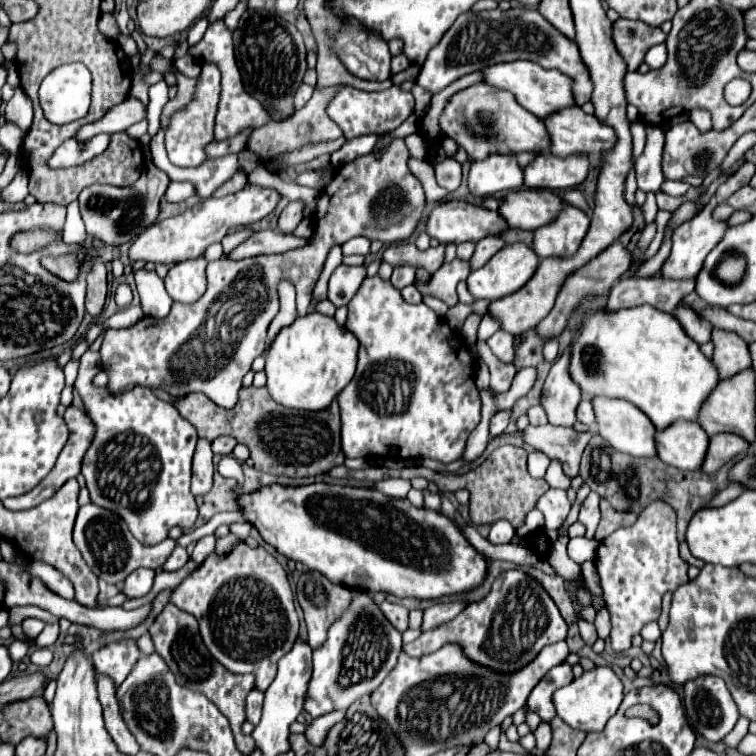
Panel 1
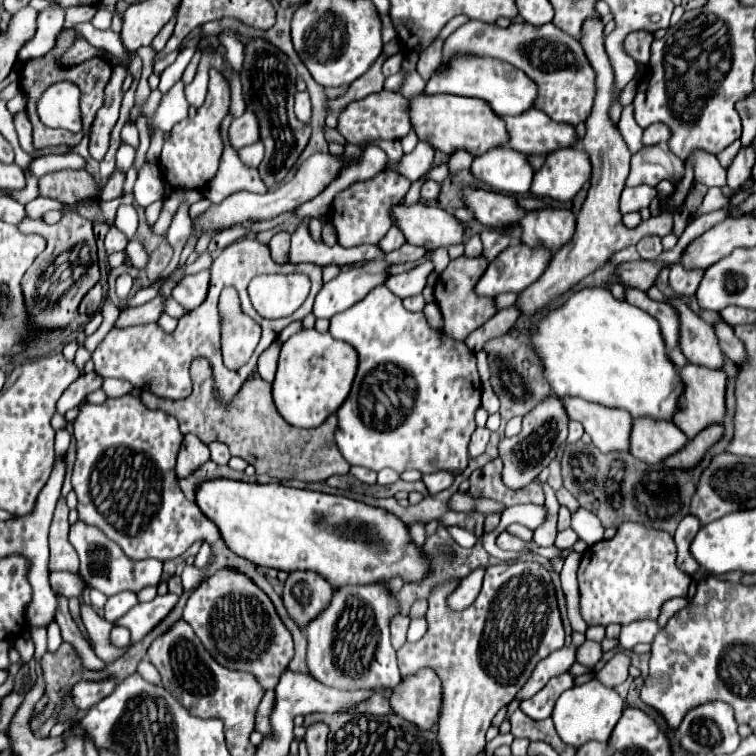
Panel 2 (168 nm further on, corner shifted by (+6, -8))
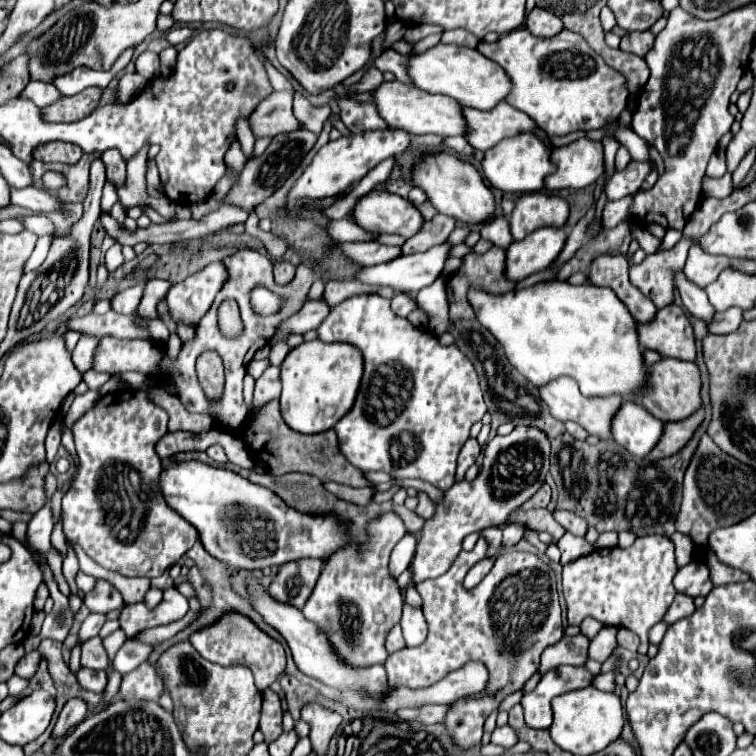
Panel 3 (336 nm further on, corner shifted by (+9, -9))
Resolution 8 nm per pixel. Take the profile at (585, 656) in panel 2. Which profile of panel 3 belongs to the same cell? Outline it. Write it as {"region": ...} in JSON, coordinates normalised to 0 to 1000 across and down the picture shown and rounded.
{"region":[[[800,828],[779,852],[779,870],[782,873],[790,873],[790,876],[800,876],[811,860],[816,857],[816,849],[813,849],[813,839],[816,839],[816,831],[808,831],[808,828]]]}

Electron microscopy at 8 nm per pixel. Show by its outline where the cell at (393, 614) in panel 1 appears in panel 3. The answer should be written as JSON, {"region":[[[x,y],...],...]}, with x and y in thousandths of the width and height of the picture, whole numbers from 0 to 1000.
{"region":[[[522,828],[522,831],[515,836],[515,841],[512,841],[509,857],[512,857],[512,862],[517,865],[517,862],[530,860],[533,854],[536,854],[536,847],[533,847],[533,841],[530,841],[530,828]]]}

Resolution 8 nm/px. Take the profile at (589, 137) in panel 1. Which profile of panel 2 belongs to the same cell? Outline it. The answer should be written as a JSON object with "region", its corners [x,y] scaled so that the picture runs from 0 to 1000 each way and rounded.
{"region":[[[698,144],[688,152],[661,152],[672,171],[669,194],[688,200],[693,205],[730,202],[743,194],[762,192],[762,176],[754,165],[733,165],[712,144]]]}

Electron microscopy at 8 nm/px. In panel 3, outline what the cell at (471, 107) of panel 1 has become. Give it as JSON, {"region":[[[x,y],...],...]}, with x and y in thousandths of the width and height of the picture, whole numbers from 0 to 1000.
{"region":[[[522,106],[522,108],[507,108],[493,122],[493,132],[499,135],[501,151],[517,169],[538,172],[546,180],[554,180],[554,177],[581,177],[586,183],[618,180],[612,140],[607,135],[602,135],[597,127],[567,124],[562,119],[554,119],[552,114],[538,114],[538,111],[530,111],[528,106]]]}

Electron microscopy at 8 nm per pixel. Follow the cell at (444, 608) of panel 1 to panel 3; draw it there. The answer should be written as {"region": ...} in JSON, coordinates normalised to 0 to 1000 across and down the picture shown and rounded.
{"region":[[[642,738],[642,741],[636,741],[636,743],[631,743],[620,757],[618,757],[618,762],[615,762],[615,778],[620,780],[620,778],[628,778],[628,772],[649,754],[649,749],[652,749],[652,738]]]}

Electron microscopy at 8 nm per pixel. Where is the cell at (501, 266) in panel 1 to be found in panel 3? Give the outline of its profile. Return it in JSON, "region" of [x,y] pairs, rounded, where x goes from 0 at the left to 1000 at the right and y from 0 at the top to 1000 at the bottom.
{"region":[[[734,302],[708,304],[708,310],[700,310],[697,315],[692,315],[692,320],[679,320],[671,328],[668,368],[687,373],[726,354],[729,347],[739,339],[745,323],[747,307]]]}

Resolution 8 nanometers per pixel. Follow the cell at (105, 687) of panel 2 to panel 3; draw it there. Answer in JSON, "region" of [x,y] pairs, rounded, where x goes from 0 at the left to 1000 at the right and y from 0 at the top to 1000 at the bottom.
{"region":[[[94,923],[94,929],[89,929],[75,950],[75,958],[70,963],[70,974],[81,976],[86,974],[97,960],[102,960],[115,944],[115,931],[107,923]]]}

